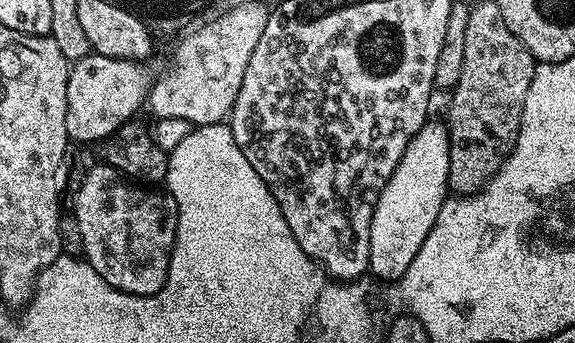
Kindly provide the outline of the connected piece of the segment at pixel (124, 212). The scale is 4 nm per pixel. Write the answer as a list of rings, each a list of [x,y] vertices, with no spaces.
[[[100,164],[88,169],[79,190],[73,194],[73,216],[81,224],[85,261],[113,288],[126,294],[156,294],[167,279],[179,206],[174,194],[160,190],[136,184],[113,167]]]

